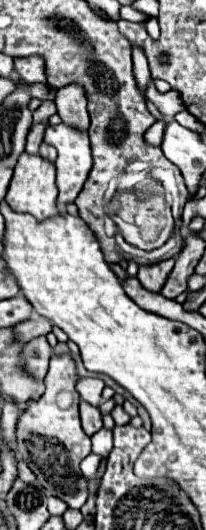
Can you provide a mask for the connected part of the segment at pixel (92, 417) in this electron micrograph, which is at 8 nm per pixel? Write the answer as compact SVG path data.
M80 402L80 420L82 420L82 430L92 436L102 428L102 414L96 406L88 402Z

